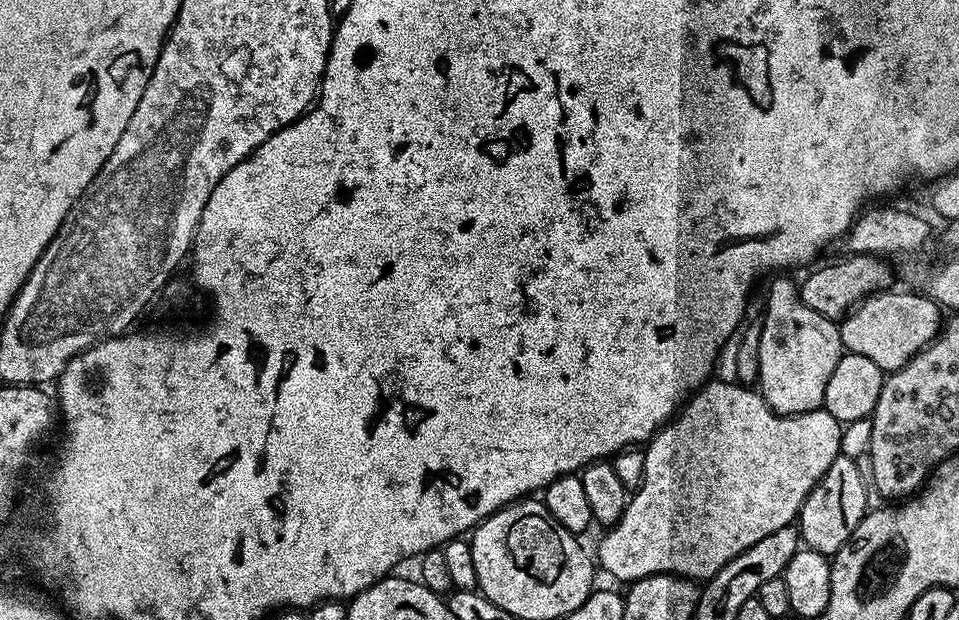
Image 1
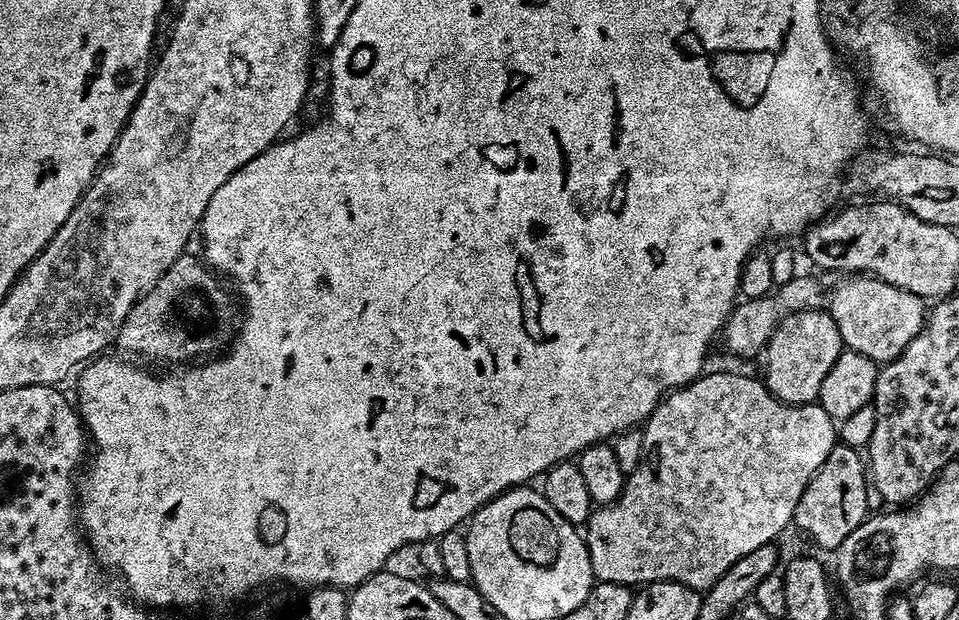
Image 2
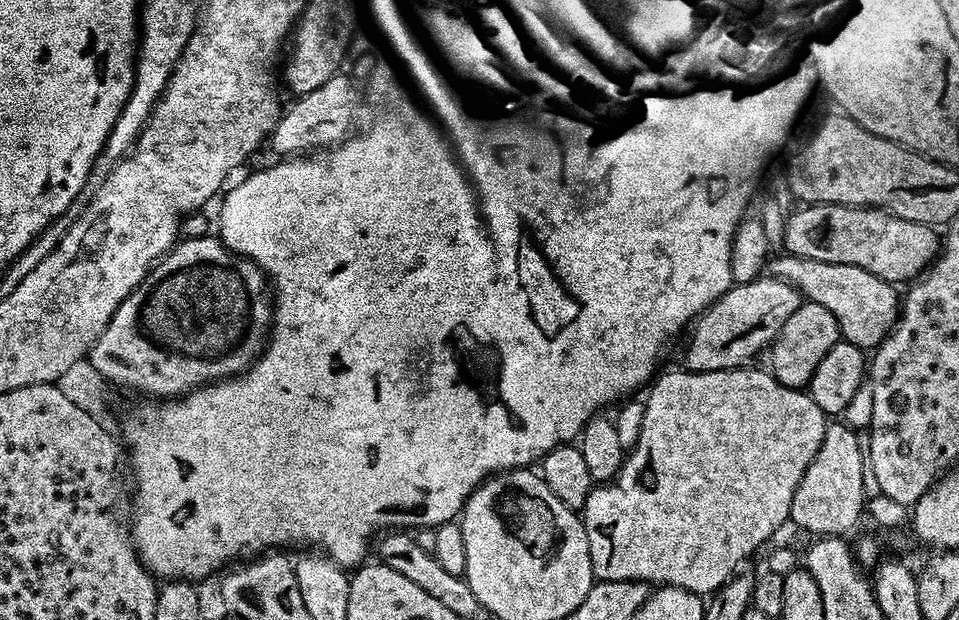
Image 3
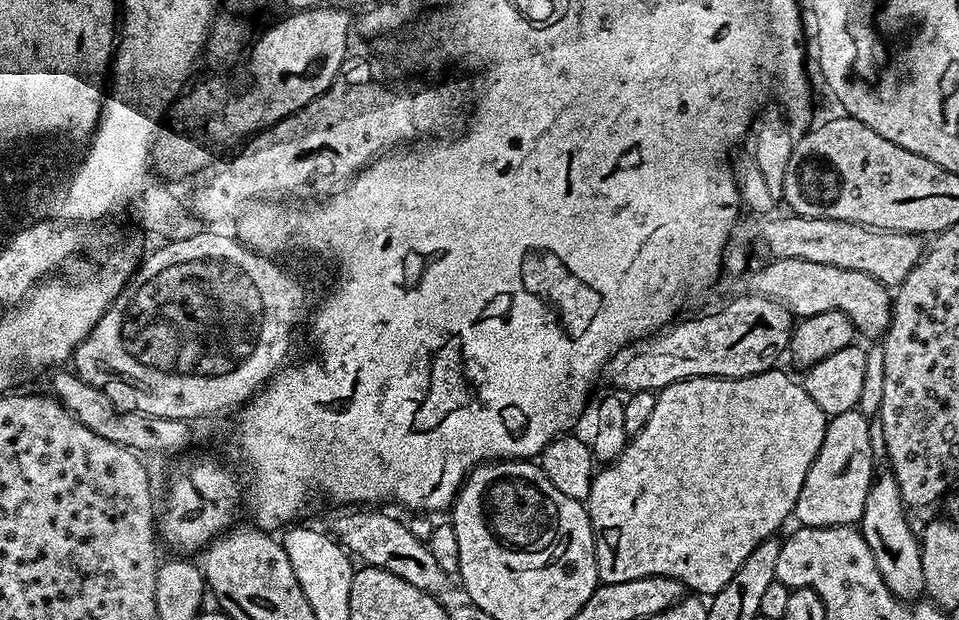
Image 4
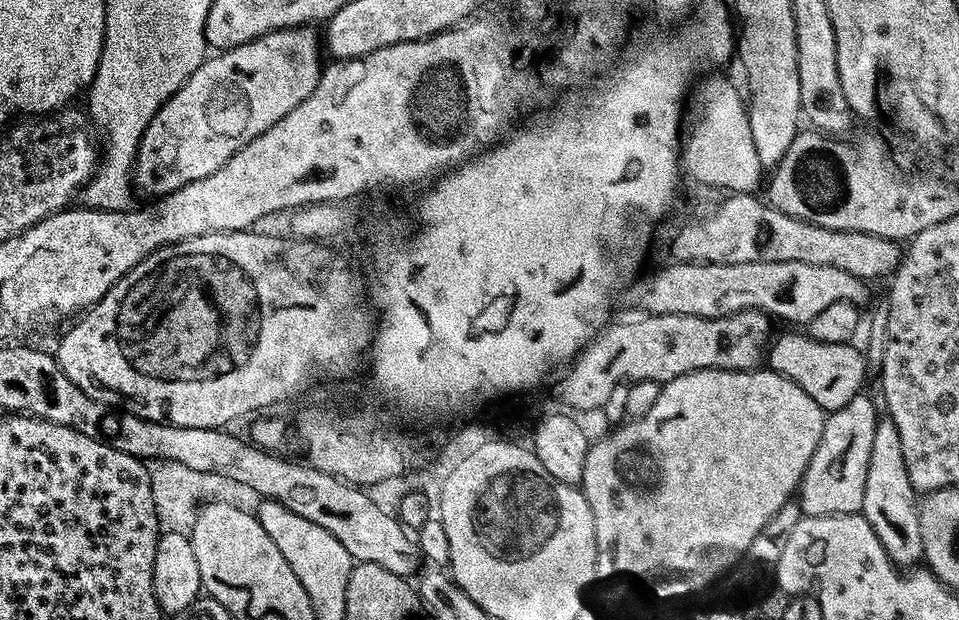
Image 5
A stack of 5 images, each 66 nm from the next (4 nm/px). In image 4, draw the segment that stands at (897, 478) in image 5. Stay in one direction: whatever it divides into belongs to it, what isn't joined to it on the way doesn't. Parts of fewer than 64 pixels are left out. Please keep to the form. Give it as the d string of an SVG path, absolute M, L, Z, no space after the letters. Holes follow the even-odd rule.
M891 471L875 473L870 490L866 494L866 506L858 525L874 554L874 562L882 574L882 582L898 599L905 602L916 602L925 595L922 578L922 554L917 533L912 533L912 524L908 521L906 505L900 499L898 482Z

